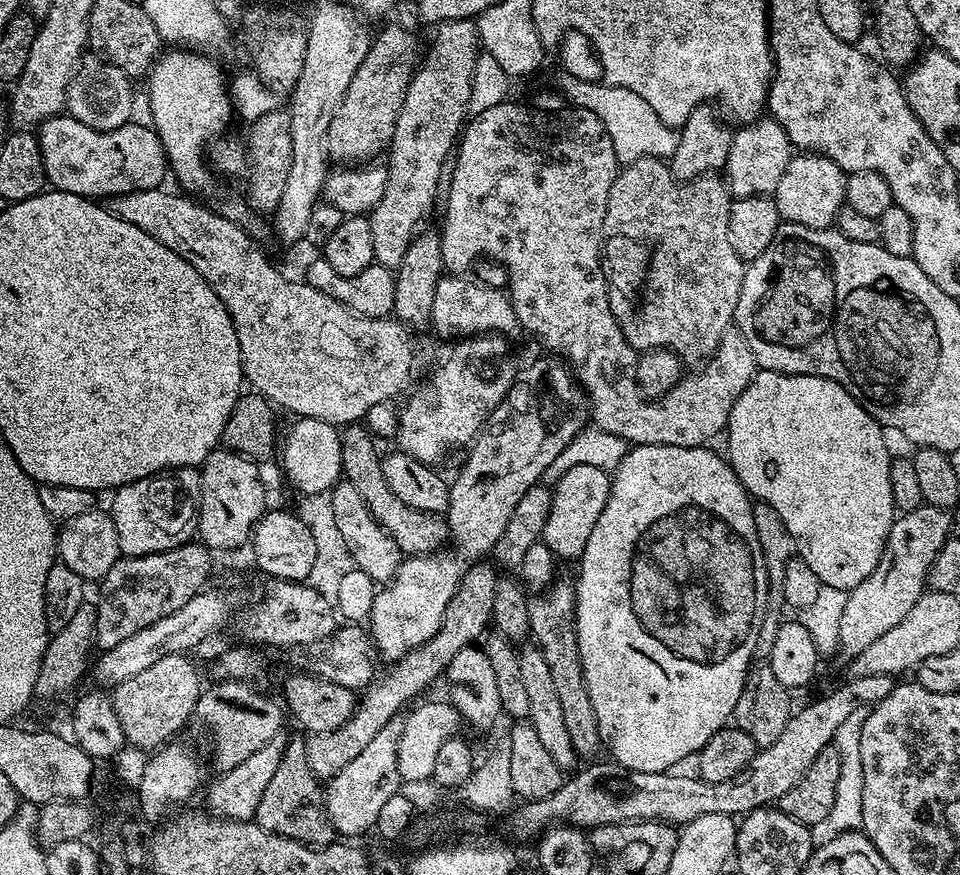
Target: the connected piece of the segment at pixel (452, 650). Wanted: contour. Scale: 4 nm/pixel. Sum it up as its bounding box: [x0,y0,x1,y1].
[304,562,498,782]

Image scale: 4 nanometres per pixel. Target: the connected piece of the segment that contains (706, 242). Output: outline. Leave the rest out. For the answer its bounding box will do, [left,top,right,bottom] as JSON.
[600,156,745,365]

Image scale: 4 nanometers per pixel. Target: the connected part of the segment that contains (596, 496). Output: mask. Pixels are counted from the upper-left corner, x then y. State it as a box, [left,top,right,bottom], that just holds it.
[542,466,612,561]

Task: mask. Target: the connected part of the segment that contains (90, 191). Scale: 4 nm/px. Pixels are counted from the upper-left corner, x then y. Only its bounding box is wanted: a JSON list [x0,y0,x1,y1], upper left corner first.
[38,114,169,198]

